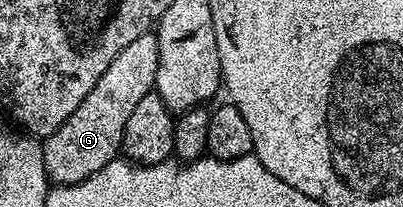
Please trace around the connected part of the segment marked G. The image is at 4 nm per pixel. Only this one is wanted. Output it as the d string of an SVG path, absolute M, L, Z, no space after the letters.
M155 33L138 36L134 44L126 44L118 56L114 56L110 68L102 72L98 84L74 108L74 112L53 134L43 139L44 163L49 183L58 186L78 184L98 168L106 168L121 153L126 132L126 120L142 101L142 96L153 93L158 76L158 40Z

